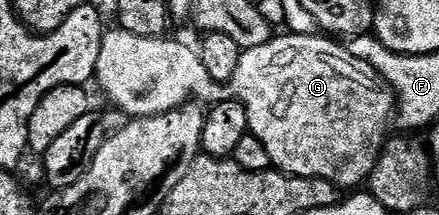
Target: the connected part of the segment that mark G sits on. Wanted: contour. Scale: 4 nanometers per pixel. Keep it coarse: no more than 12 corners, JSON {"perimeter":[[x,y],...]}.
{"perimeter":[[109,29],[95,83],[129,117],[234,98],[276,170],[342,189],[393,88],[348,46],[281,34],[226,85],[170,37]]}

